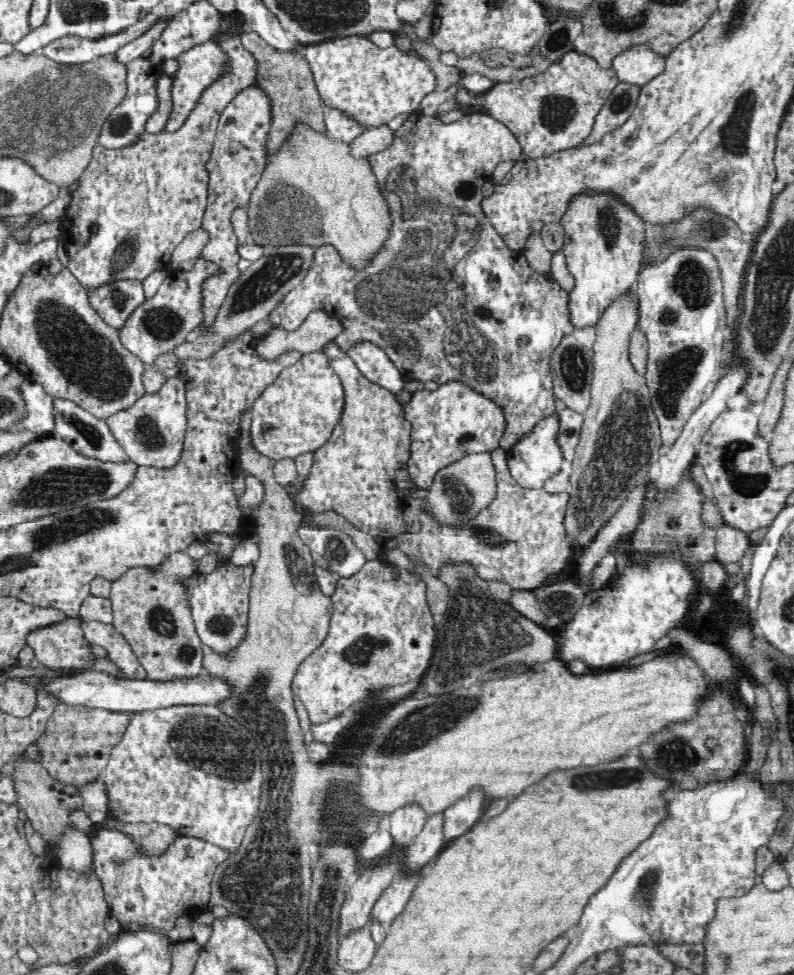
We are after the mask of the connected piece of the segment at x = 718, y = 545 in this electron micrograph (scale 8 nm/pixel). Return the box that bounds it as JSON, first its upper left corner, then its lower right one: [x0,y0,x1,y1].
[715,525,750,563]

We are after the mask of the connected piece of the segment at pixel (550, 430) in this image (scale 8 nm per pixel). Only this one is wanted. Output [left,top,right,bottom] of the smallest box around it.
[506,412,564,490]

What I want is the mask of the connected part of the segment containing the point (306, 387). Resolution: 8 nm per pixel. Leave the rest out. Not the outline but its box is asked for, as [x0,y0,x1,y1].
[250,351,343,461]

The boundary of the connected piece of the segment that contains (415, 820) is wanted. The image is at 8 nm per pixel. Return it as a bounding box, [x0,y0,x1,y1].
[388,806,427,848]

